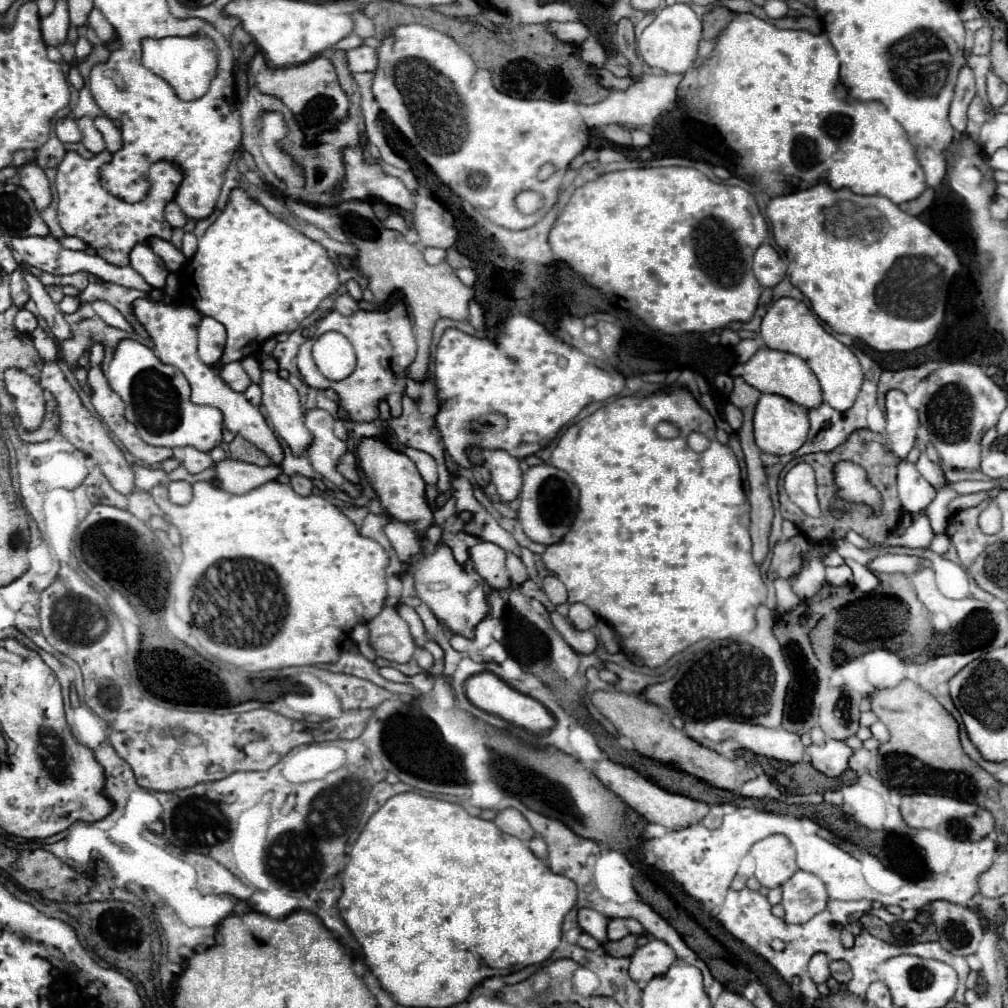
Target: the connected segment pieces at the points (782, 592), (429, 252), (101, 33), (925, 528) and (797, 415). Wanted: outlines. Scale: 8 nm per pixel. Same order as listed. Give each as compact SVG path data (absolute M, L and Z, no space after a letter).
M776 578L776 580L774 580L774 588L776 588L776 600L778 600L778 608L776 608L778 614L790 612L792 608L796 608L796 606L800 604L800 598L792 592L788 580Z
M424 248L424 258L428 260L428 264L440 264L442 260L446 260L446 252L442 248Z
M94 8L94 10L88 14L88 26L94 28L94 32L98 34L98 38L100 38L104 44L108 44L110 40L116 38L114 28L108 24L108 20L102 16L102 12L100 12L98 8Z
M918 516L904 532L900 534L890 534L888 540L882 546L904 546L904 548L928 548L932 542L934 532L930 528L928 516Z
M762 394L758 404L756 404L756 412L754 412L754 438L756 438L756 446L762 450L762 452L768 452L768 454L776 454L776 456L782 456L782 454L792 454L796 452L806 436L808 436L808 412L798 406L796 402L784 398L784 396L778 396L778 394Z

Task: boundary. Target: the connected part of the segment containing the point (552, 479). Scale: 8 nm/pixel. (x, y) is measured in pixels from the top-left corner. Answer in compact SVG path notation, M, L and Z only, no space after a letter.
M540 464L540 466L532 466L526 474L524 474L524 486L520 492L520 510L518 510L518 518L522 520L524 532L530 540L550 546L560 542L572 528L572 522L576 518L578 512L578 488L574 486L572 478L550 466L550 464Z

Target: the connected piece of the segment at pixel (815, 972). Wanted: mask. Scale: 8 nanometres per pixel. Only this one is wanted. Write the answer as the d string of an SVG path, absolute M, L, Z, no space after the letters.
M818 952L816 956L812 956L810 960L810 978L814 982L826 982L830 978L830 970L828 970L828 956L824 956L822 952Z

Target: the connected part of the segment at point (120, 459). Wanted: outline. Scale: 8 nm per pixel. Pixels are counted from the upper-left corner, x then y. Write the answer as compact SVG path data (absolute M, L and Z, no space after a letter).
M44 362L42 368L42 376L40 376L40 386L44 390L50 390L54 394L54 398L58 400L58 414L60 414L60 432L66 440L70 440L78 450L86 452L88 456L92 456L100 470L104 472L104 476L108 478L108 482L120 492L120 494L132 494L134 492L134 472L130 468L130 464L126 462L122 450L114 444L114 440L108 436L104 424L82 404L80 396L76 394L76 390L68 384L68 380L64 378L58 362Z

